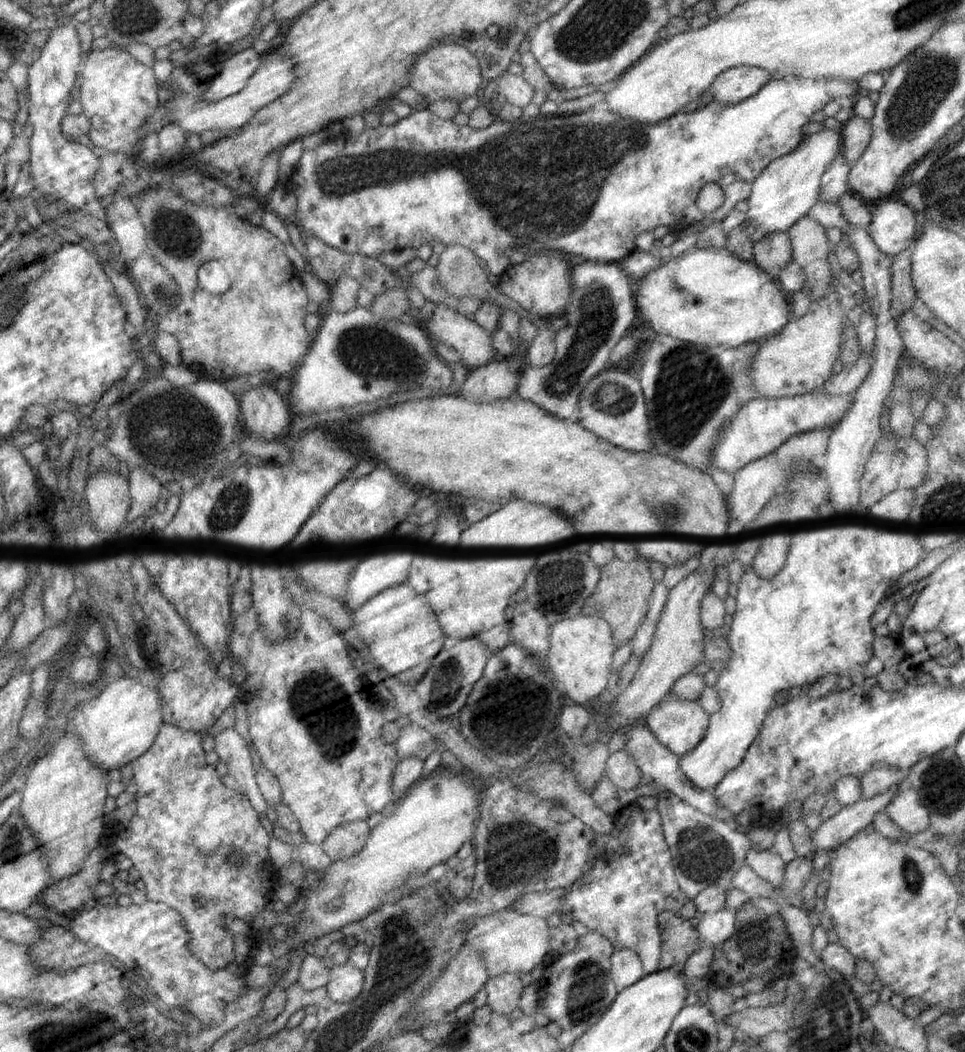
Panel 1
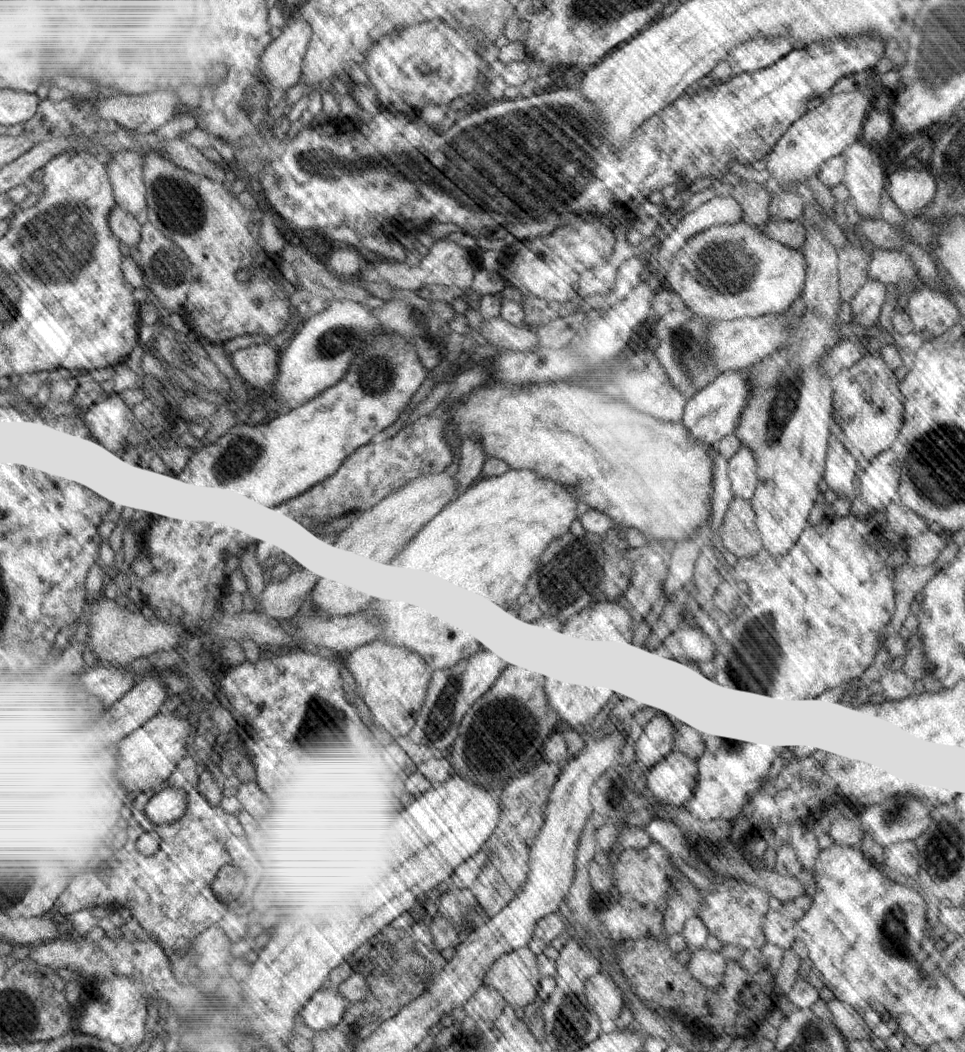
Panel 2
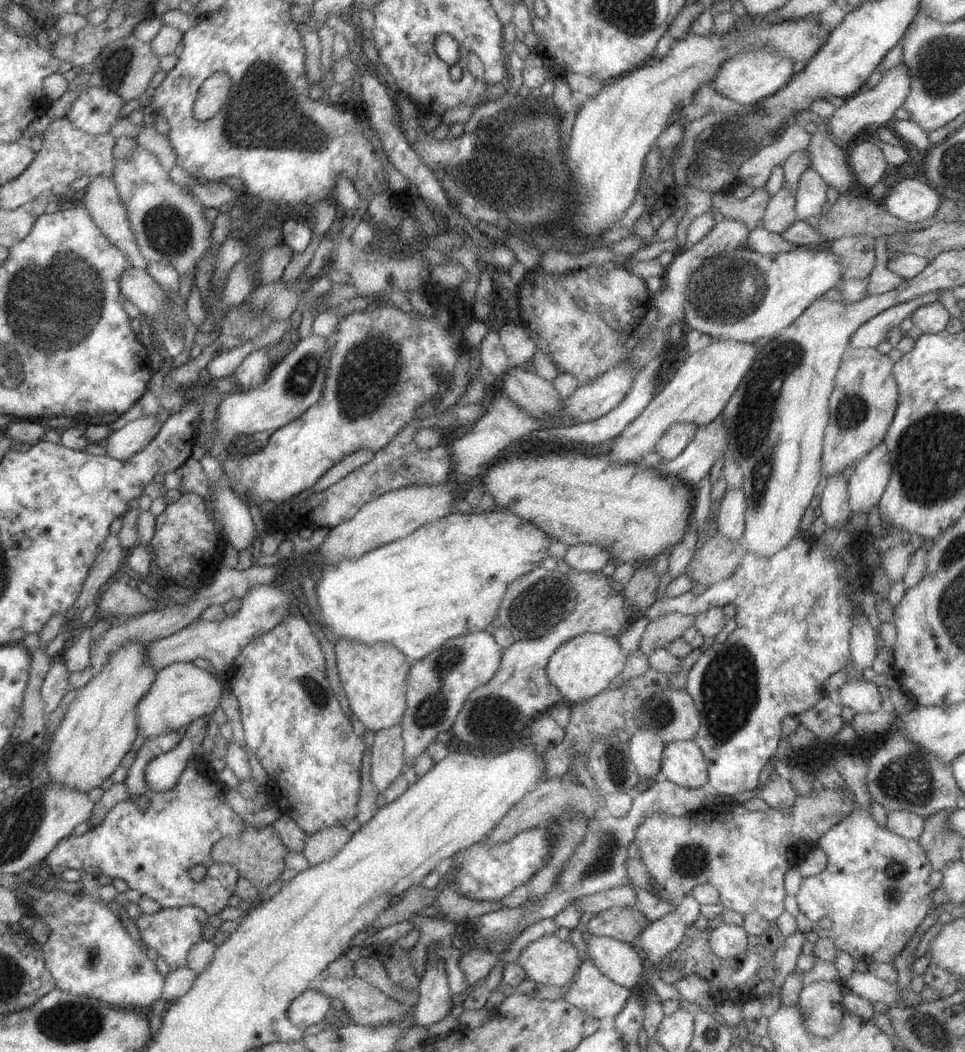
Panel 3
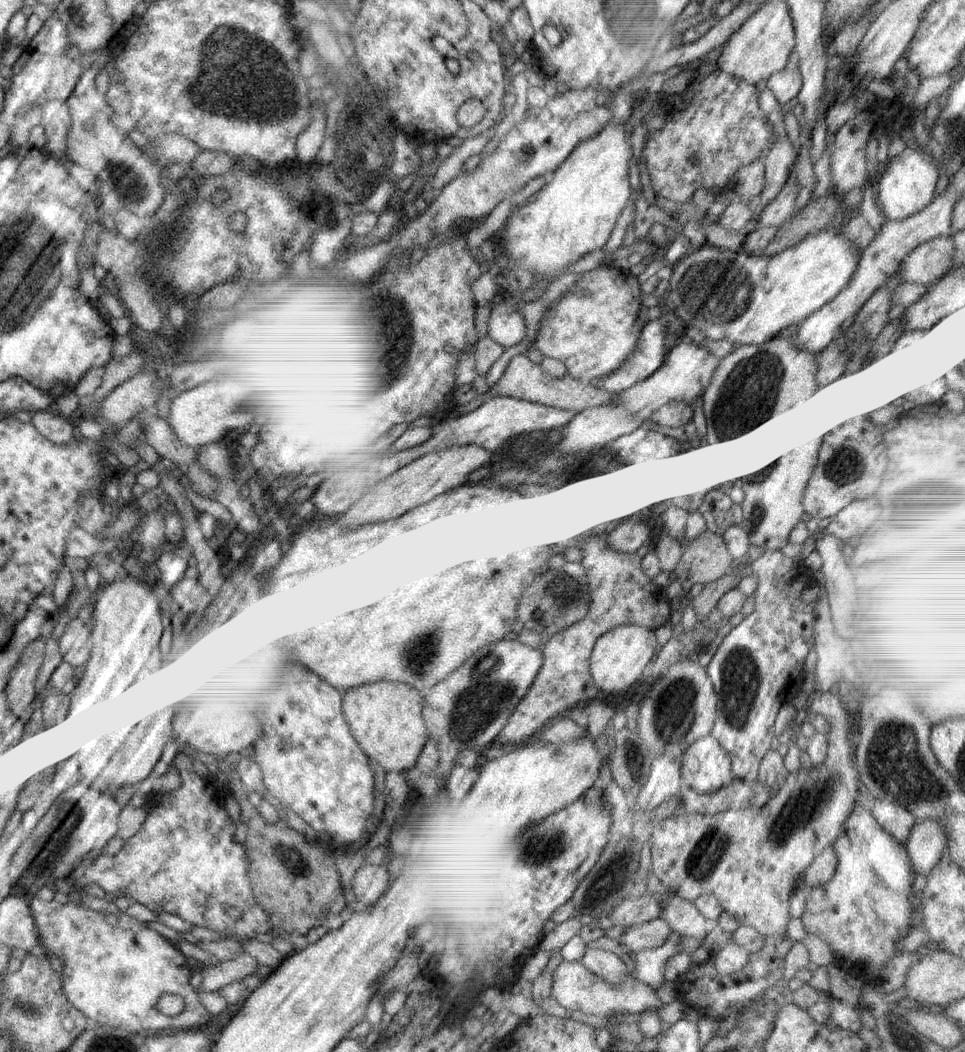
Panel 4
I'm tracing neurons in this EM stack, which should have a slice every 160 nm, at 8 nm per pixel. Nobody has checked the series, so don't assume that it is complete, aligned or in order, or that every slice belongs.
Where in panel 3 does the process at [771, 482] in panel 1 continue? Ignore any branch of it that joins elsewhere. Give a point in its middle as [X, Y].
[731, 512]

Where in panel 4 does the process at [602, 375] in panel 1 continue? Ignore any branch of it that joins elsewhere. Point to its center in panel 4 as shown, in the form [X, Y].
[674, 414]

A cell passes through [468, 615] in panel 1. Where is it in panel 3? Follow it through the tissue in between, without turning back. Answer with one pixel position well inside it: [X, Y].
[443, 582]

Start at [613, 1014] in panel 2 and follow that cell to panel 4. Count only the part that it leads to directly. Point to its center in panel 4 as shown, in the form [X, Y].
[605, 966]

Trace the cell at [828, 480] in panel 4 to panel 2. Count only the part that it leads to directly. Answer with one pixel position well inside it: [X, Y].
[867, 401]

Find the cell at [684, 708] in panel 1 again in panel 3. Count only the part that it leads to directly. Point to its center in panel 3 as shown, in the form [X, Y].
[683, 765]

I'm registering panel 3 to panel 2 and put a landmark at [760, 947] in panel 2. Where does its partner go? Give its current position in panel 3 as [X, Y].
[777, 915]

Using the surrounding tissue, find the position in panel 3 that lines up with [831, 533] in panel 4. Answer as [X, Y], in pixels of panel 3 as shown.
[837, 511]

